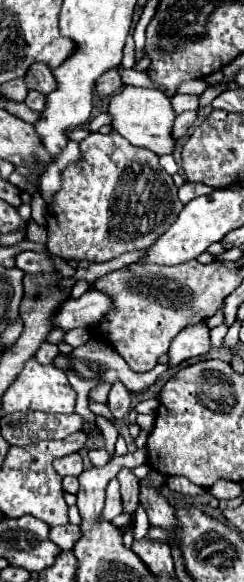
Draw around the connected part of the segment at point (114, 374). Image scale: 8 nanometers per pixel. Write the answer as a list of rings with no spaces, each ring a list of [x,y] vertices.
[[[90,340],[86,342],[84,346],[78,346],[72,350],[70,356],[66,354],[58,354],[52,362],[52,366],[56,368],[62,368],[62,372],[68,376],[72,388],[76,390],[76,410],[88,410],[88,392],[100,384],[100,382],[116,382],[116,380],[122,380],[126,384],[126,388],[136,394],[136,392],[144,392],[150,384],[154,384],[154,380],[169,369],[168,364],[157,364],[150,370],[150,372],[144,372],[144,374],[138,374],[134,370],[130,370],[130,366],[124,362],[124,358],[120,358],[120,354],[116,354],[116,350],[112,350],[112,346],[108,344],[102,344],[102,342],[96,342],[96,340]]]

